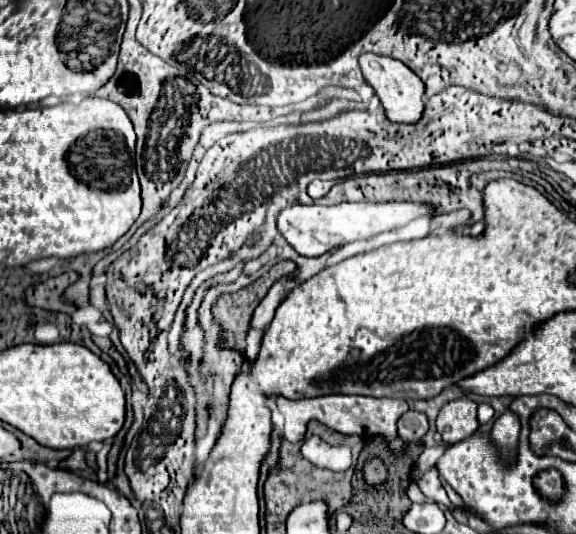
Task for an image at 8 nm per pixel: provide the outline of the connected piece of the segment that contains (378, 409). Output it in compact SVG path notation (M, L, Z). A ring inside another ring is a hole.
M332 394L332 396L318 396L318 398L304 398L304 400L286 400L286 398L276 398L276 404L280 412L286 418L284 426L284 438L288 442L300 442L304 440L306 426L310 420L318 420L326 424L328 428L334 428L340 434L346 436L382 436L390 448L392 454L400 454L408 448L406 442L398 442L398 432L396 432L396 422L398 418L408 412L406 400L398 398L370 398L370 396L346 396L346 394Z

